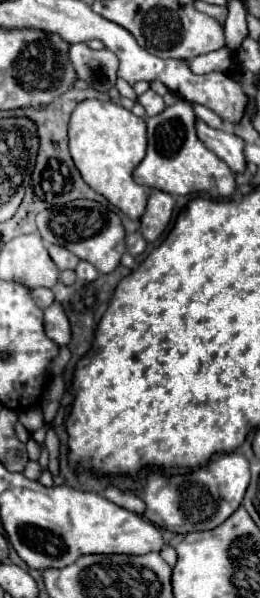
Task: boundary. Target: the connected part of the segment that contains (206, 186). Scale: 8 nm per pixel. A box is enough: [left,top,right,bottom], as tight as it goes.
[133,99,235,205]

